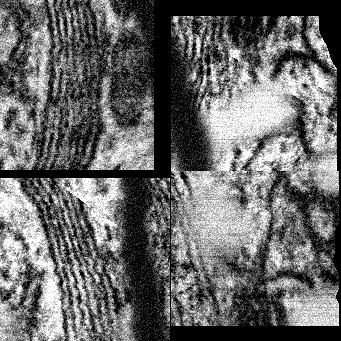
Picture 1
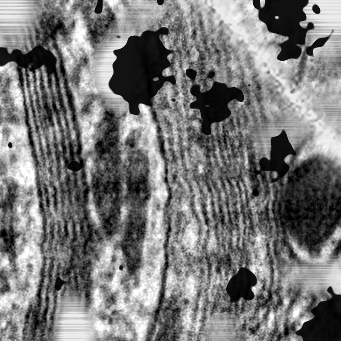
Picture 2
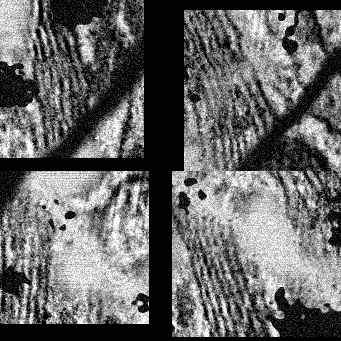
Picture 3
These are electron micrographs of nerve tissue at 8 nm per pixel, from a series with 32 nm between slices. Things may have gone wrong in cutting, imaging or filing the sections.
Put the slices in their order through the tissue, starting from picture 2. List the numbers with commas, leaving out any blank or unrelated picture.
2, 3, 1

